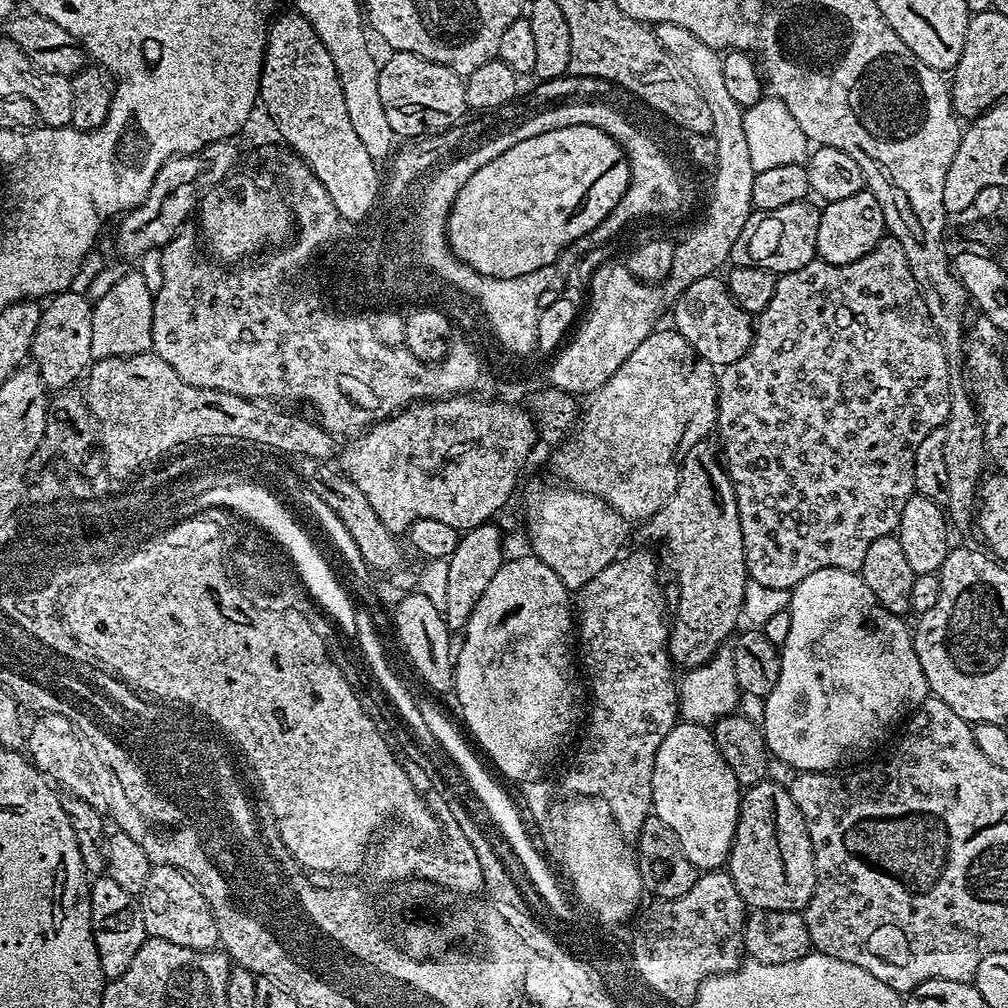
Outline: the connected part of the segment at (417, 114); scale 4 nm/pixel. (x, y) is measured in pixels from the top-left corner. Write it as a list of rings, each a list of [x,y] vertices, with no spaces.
[[[392,52],[389,57],[379,65],[378,87],[387,121],[397,137],[445,132],[469,115],[464,80],[454,70],[409,52]]]

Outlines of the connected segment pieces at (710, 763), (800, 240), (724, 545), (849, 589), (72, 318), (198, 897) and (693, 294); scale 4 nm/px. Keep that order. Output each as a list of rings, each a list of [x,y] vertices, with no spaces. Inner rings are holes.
[[[678,722],[670,734],[662,738],[662,746],[658,746],[658,754],[654,758],[652,810],[655,816],[662,818],[662,822],[666,822],[666,826],[670,826],[670,830],[674,830],[674,838],[678,838],[682,846],[682,854],[686,854],[686,858],[690,858],[698,870],[720,870],[727,865],[736,824],[740,820],[741,795],[742,785],[734,778],[730,766],[726,766],[722,754],[716,749],[711,727]]]
[[[811,199],[790,202],[790,206],[778,206],[778,210],[757,211],[742,226],[738,240],[732,247],[731,263],[735,266],[758,266],[778,276],[802,270],[811,260],[817,259],[818,222],[821,209],[812,205]]]
[[[711,439],[700,440],[690,446],[680,464],[680,477],[674,494],[662,510],[643,521],[639,528],[642,539],[660,540],[665,554],[672,559],[676,584],[680,587],[680,597],[676,600],[676,620],[674,616],[668,634],[668,655],[673,665],[680,667],[681,664],[684,670],[707,664],[737,631],[736,623],[741,623],[744,595],[750,582],[734,486],[718,455],[717,445]]]
[[[827,568],[810,574],[803,582],[797,584],[790,592],[790,635],[780,648],[780,673],[778,686],[770,690],[764,699],[765,718],[763,722],[764,737],[768,743],[769,753],[776,756],[784,764],[789,764],[796,772],[836,772],[847,769],[855,760],[860,760],[896,723],[903,721],[913,710],[919,708],[922,701],[927,700],[930,693],[928,683],[922,674],[922,666],[918,662],[918,654],[912,645],[912,632],[904,625],[899,616],[890,614],[874,598],[870,586],[866,586],[863,578],[854,572]]]
[[[76,291],[58,292],[51,297],[49,304],[52,305],[49,308],[45,307],[41,311],[38,330],[34,334],[30,356],[33,361],[36,359],[36,364],[34,363],[35,371],[39,372],[45,388],[49,390],[71,389],[75,385],[72,383],[80,375],[81,379],[89,371],[94,360],[92,355],[92,310],[94,304],[83,291],[80,291],[81,293]]]
[[[165,864],[155,865],[149,874],[149,880],[146,882],[144,893],[139,897],[139,901],[149,936],[166,938],[166,942],[174,942],[174,946],[190,946],[190,950],[202,950],[203,952],[215,949],[220,944],[220,927],[216,924],[206,898],[201,894],[197,881],[190,879],[182,870]]]
[[[719,275],[698,278],[694,286],[686,286],[686,290],[676,297],[671,313],[676,319],[675,331],[680,332],[692,349],[713,366],[738,362],[752,345],[753,317],[737,306],[728,293],[727,283]]]

